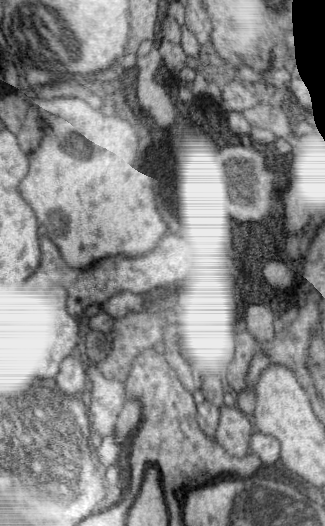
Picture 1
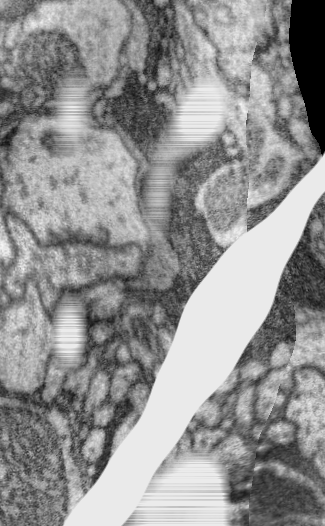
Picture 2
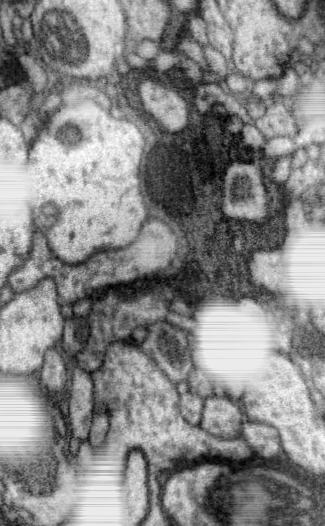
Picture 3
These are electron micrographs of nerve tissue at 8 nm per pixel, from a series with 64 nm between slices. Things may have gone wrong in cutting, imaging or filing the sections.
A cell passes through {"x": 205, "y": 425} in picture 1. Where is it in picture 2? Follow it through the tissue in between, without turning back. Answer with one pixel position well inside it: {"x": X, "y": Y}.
{"x": 206, "y": 439}

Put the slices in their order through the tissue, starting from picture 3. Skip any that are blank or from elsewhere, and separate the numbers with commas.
3, 1, 2

